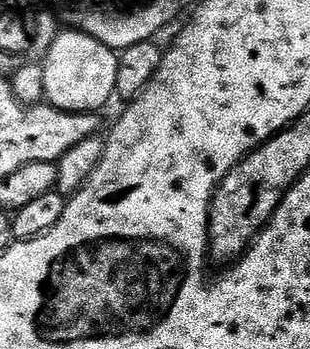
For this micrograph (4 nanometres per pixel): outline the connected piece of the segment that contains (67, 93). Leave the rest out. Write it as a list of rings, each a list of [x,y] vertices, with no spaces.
[[[79,28],[71,29],[75,30],[67,30],[54,40],[46,60],[43,60],[44,99],[58,110],[89,114],[101,109],[111,98],[114,99],[119,57],[116,51],[92,34]]]

